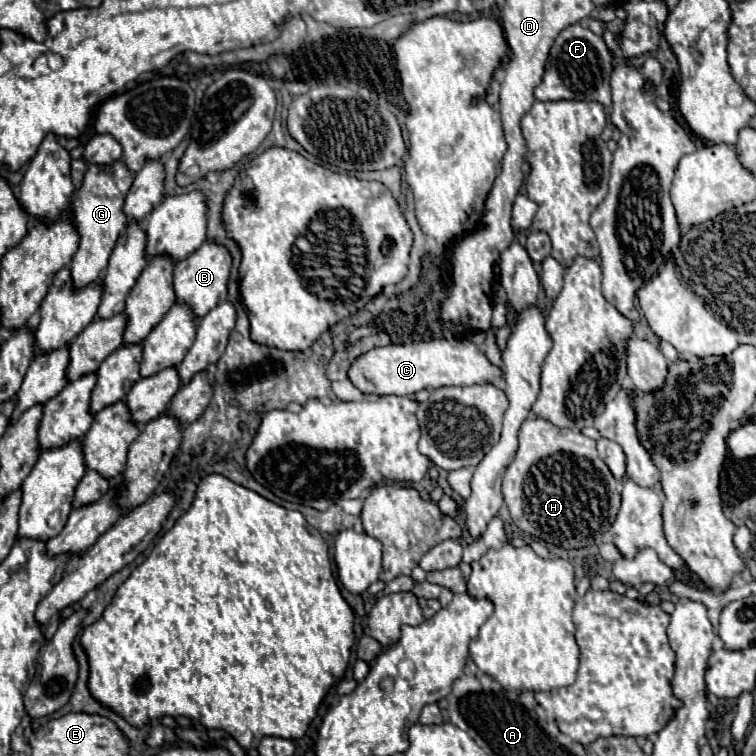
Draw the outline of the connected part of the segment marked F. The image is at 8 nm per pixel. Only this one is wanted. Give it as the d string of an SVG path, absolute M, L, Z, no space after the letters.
M572 24L564 28L550 50L542 82L534 88L536 100L588 100L598 102L604 108L612 106L610 98L610 74L614 70L612 54L606 48L602 36L594 34L586 24Z

